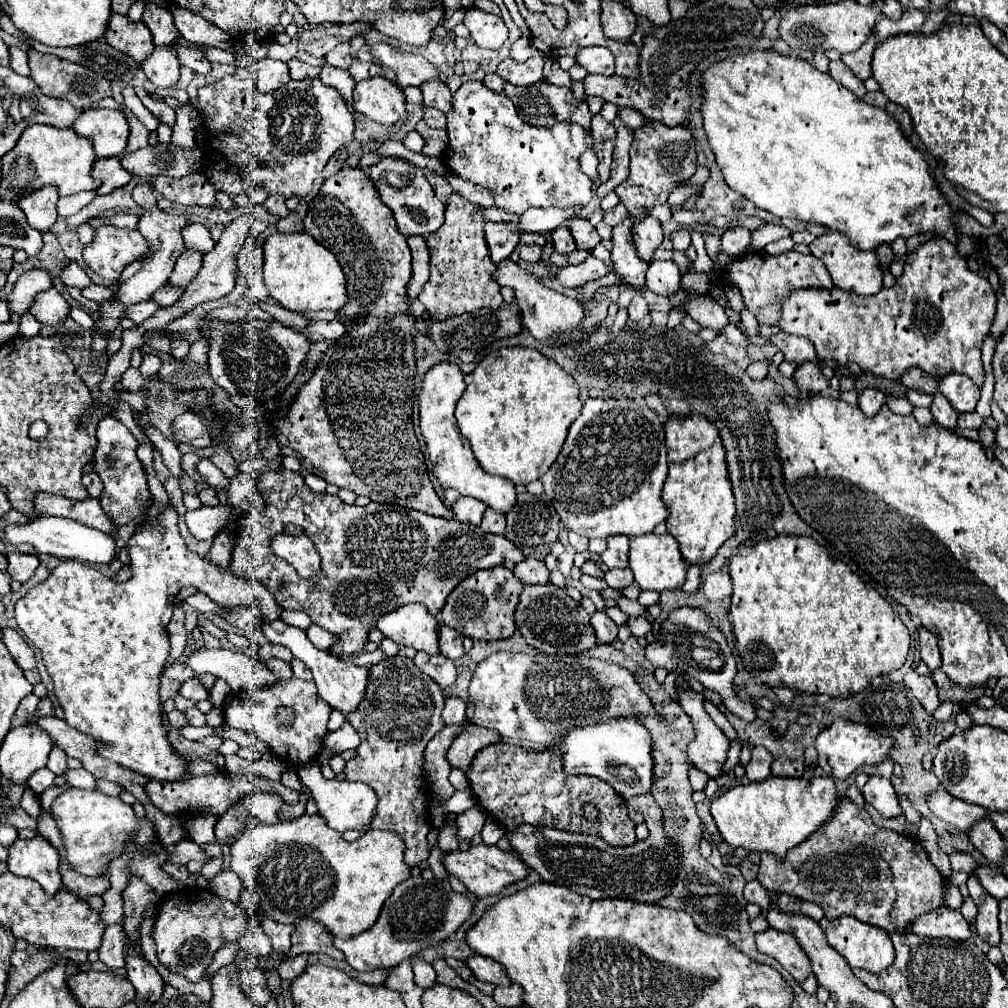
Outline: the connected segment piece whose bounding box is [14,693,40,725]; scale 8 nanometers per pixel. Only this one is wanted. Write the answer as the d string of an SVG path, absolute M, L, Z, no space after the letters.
M32 693L32 695L26 695L22 701L20 701L20 705L18 705L18 709L16 709L16 715L14 715L14 725L24 725L26 723L26 719L32 719L32 715L34 715L34 711L36 711L36 705L38 705L38 697Z

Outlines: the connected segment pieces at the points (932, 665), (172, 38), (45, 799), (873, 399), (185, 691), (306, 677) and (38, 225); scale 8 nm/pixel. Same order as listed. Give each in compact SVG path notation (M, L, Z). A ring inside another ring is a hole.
M920 627L918 631L918 643L920 643L920 657L928 665L930 671L936 671L940 667L940 651L936 635L932 635L928 629Z
M146 1L146 11L144 11L142 21L152 31L154 45L162 45L162 47L174 47L176 45L180 33L178 33L176 25L174 25L172 15L166 9L156 7L156 5Z
M54 785L54 787L46 789L42 795L40 795L40 799L42 799L42 808L47 813L51 814L52 801L56 799L56 795L58 795L58 793L62 793L62 791L64 791L64 789L68 789L68 787L70 787L70 785L64 785L64 787L60 789L60 787L56 787L56 785Z
M866 387L858 393L858 405L868 417L876 415L878 409L884 405L884 401L886 401L886 395L880 389L874 389L874 387Z
M188 679L188 681L180 687L180 695L182 695L182 697L186 697L186 699L192 699L194 703L210 697L208 689L204 689L204 687L200 685L200 681L198 681L198 679Z
M292 659L290 667L292 667L294 677L298 677L298 679L302 679L302 681L312 681L312 673L310 673L310 669L308 669L308 667L306 667L302 661Z
M46 185L46 187L22 197L18 201L18 205L26 213L30 227L34 227L38 231L48 231L58 219L56 201L58 201L58 189L54 185Z

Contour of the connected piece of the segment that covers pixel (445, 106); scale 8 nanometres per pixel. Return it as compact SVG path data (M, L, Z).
M426 83L426 87L420 87L420 89L424 93L424 105L436 107L444 113L452 111L452 105L450 105L452 91L446 87L446 83Z

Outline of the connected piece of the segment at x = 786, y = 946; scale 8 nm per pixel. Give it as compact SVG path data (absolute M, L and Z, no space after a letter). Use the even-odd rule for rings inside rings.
M768 927L766 931L756 933L756 945L758 951L774 957L798 983L812 975L812 963L792 933Z

